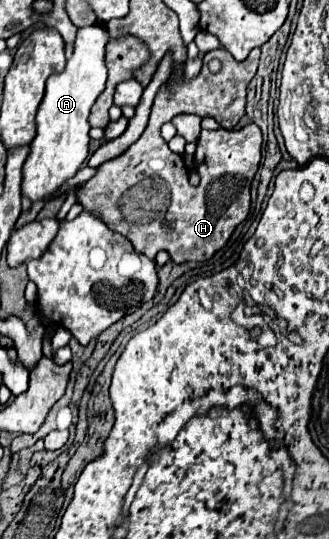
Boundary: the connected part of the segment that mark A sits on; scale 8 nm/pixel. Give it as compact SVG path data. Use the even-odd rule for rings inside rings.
M89 25L77 31L75 49L71 59L61 73L47 79L45 97L37 111L37 137L31 141L31 153L23 165L23 195L31 201L45 199L55 193L69 177L77 173L81 163L89 155L89 111L97 97L105 89L107 67L105 67L105 47L109 43L109 33L103 25Z

